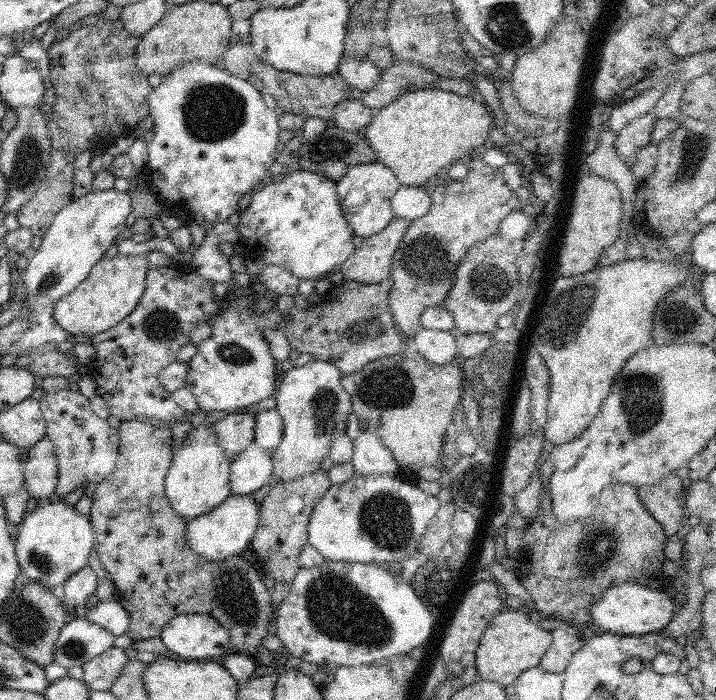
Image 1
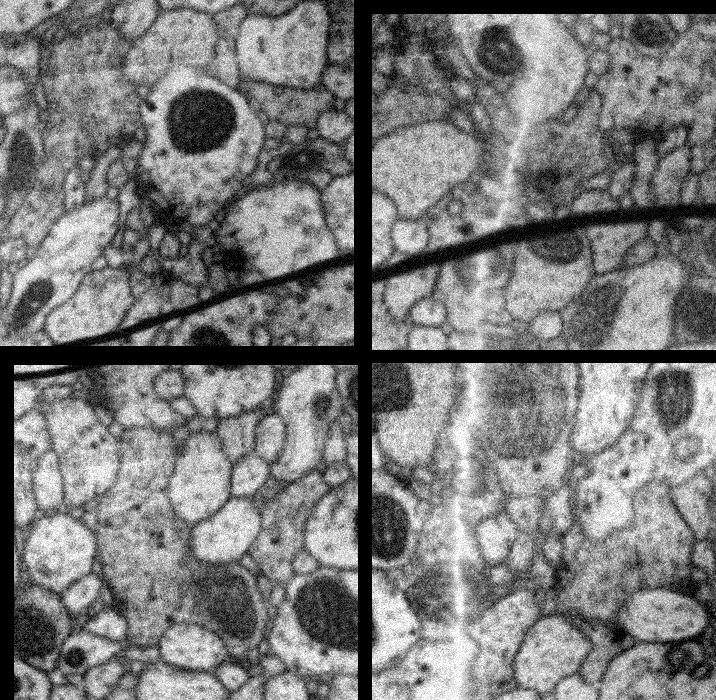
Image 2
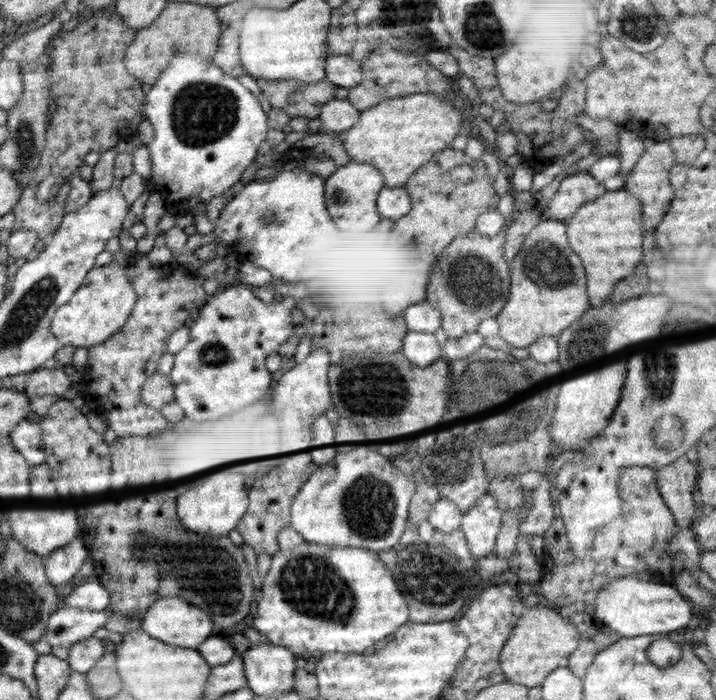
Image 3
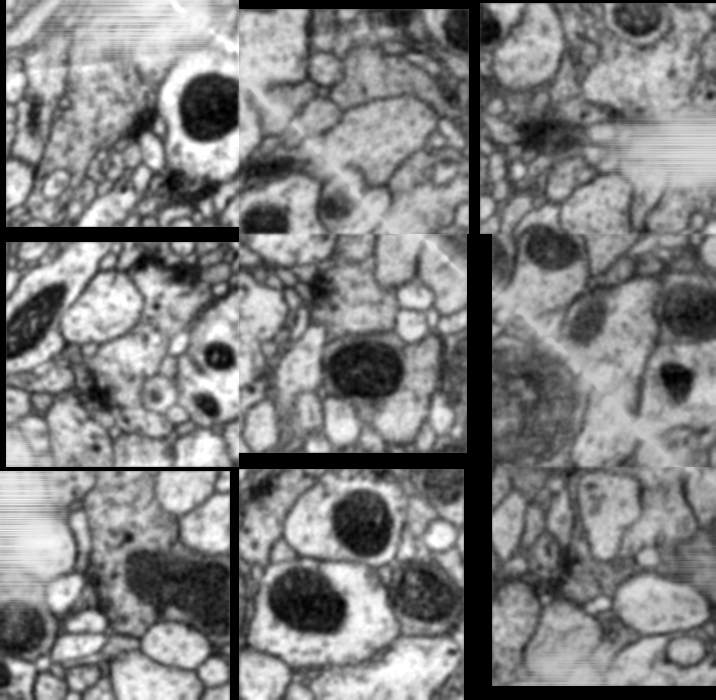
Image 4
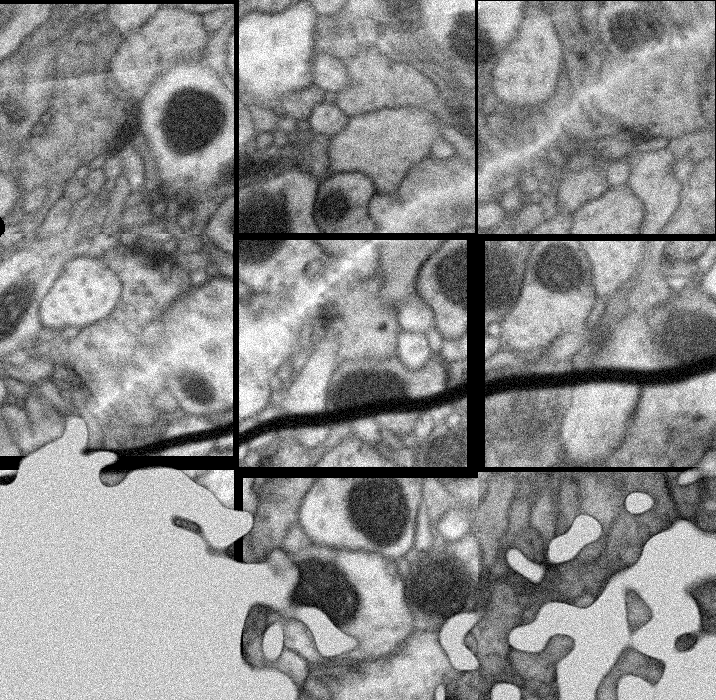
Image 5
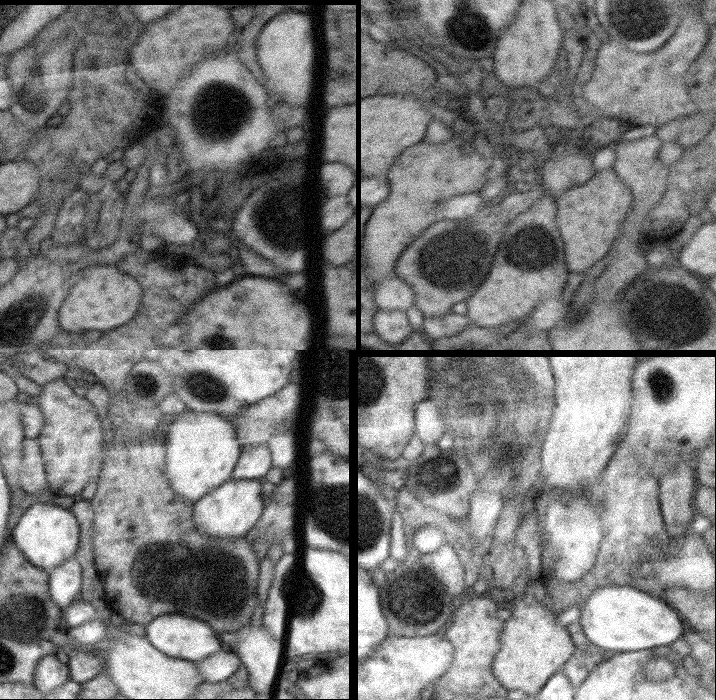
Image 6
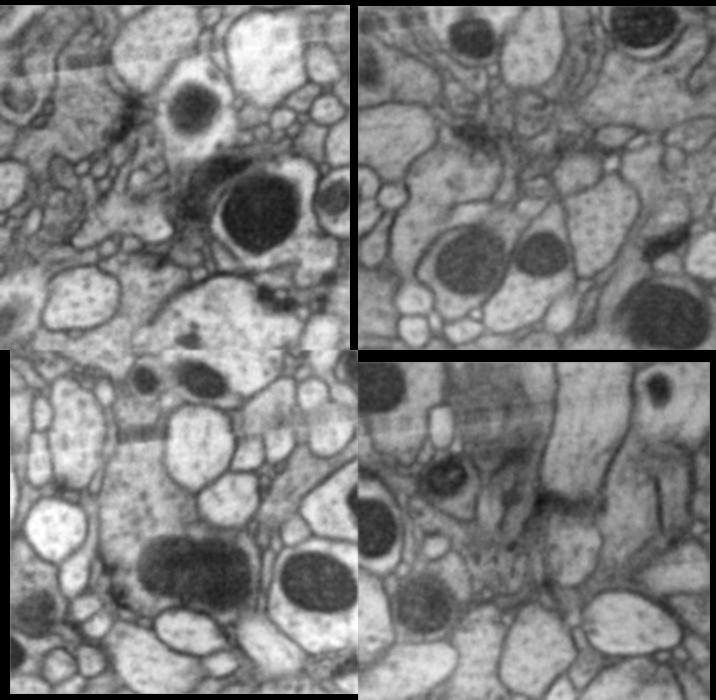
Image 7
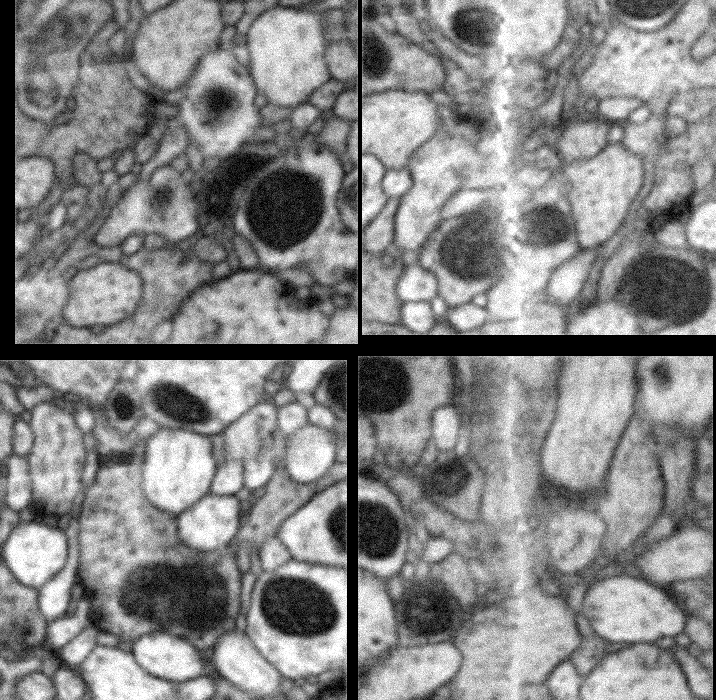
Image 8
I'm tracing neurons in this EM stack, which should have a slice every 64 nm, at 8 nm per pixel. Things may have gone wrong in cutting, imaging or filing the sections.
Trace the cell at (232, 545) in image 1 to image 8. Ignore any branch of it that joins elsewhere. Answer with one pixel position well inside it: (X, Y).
(214, 521)

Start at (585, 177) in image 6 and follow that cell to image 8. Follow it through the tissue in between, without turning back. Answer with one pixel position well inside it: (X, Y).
(587, 138)

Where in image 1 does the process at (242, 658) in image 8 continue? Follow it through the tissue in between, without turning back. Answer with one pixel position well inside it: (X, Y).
(297, 697)

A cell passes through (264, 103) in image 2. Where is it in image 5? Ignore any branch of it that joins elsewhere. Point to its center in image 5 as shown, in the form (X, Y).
(299, 105)

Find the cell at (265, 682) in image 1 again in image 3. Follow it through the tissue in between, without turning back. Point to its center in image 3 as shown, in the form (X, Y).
(232, 676)

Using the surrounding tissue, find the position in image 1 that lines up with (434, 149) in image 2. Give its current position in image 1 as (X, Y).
(435, 119)

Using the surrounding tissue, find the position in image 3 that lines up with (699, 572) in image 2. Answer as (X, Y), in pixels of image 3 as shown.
(684, 564)

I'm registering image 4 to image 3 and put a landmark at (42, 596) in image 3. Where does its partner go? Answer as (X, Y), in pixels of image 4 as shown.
(42, 621)

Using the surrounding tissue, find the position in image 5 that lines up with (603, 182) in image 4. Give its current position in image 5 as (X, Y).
(613, 197)

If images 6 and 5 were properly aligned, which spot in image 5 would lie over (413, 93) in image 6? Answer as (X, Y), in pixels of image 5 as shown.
(416, 107)

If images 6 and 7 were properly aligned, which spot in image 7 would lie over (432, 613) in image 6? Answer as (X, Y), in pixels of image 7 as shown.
(440, 618)

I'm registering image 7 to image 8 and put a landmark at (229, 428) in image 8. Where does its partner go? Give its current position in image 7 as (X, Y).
(249, 403)

